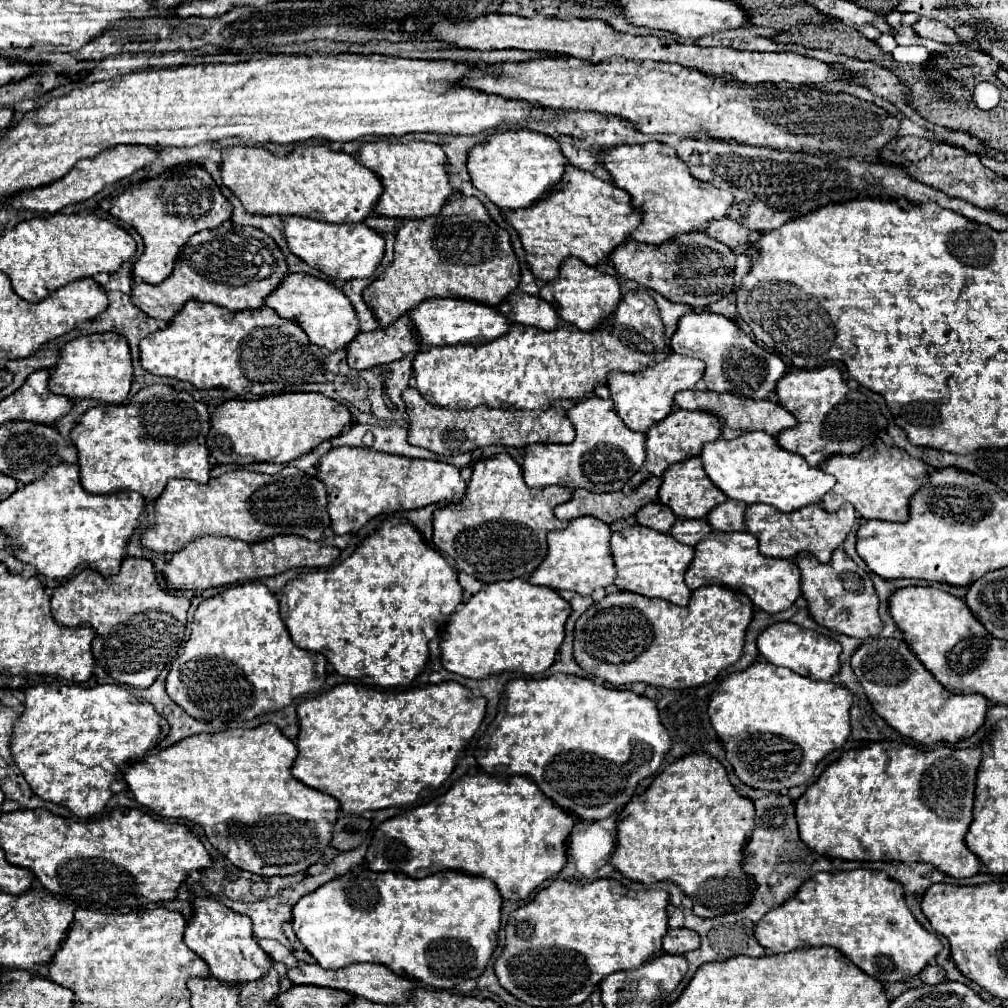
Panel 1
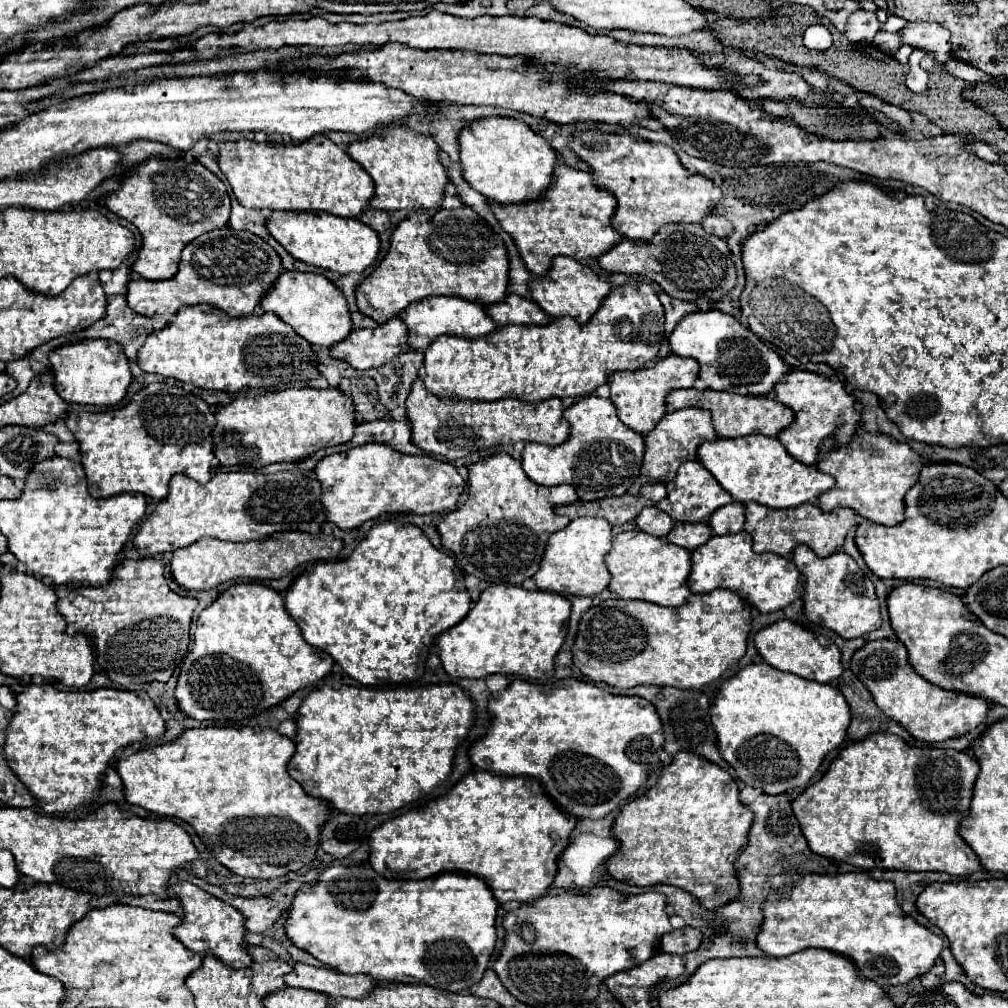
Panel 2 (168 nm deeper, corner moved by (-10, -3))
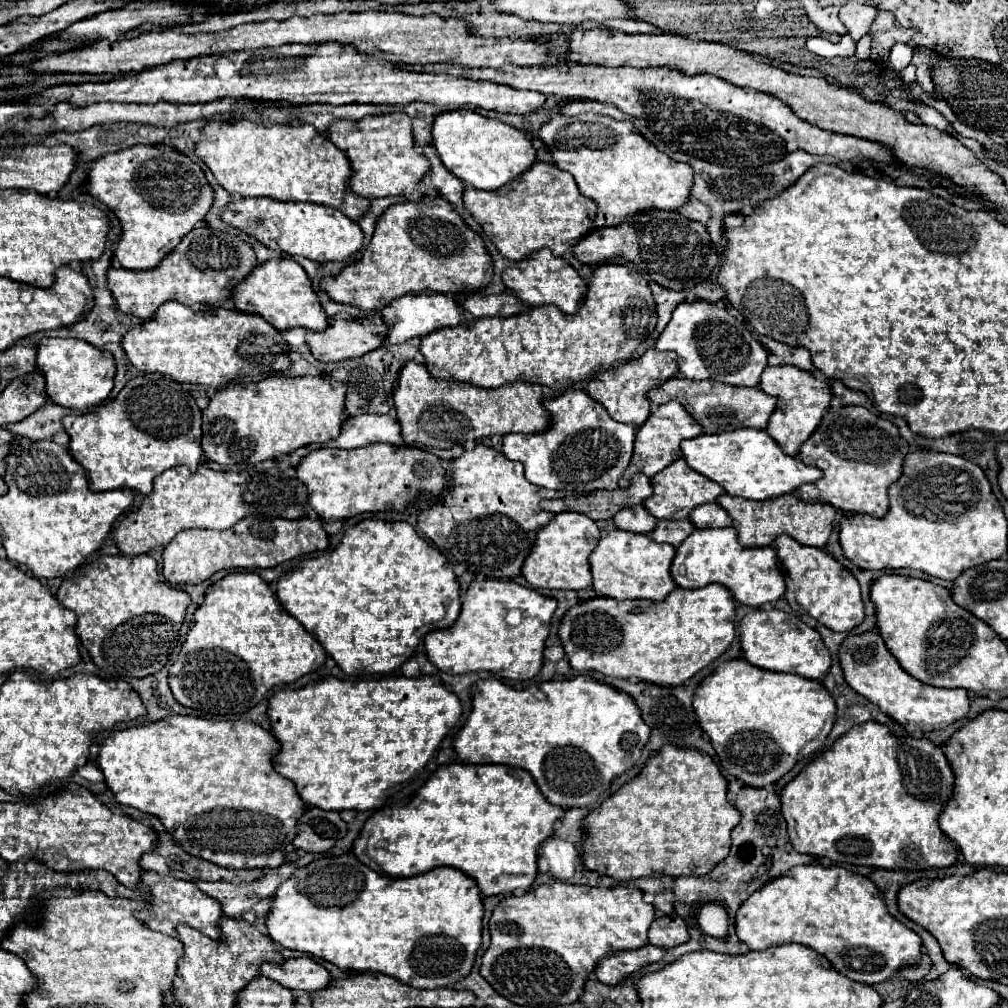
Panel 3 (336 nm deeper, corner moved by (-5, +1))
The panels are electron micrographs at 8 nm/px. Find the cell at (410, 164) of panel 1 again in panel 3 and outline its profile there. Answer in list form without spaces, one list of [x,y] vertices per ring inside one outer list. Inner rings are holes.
[[[406,113],[374,115],[364,117],[362,121],[338,119],[330,127],[328,139],[350,159],[350,191],[368,199],[388,195],[412,195],[430,171],[430,161],[424,155],[418,155],[414,149],[412,119]]]

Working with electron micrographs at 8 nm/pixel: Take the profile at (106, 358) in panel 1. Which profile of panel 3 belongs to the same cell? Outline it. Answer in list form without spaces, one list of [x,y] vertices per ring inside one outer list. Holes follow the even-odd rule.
[[[42,339],[38,343],[36,363],[44,373],[50,401],[62,407],[88,409],[100,405],[114,387],[114,357],[106,355],[106,351],[98,351],[98,347],[82,343],[82,339]]]

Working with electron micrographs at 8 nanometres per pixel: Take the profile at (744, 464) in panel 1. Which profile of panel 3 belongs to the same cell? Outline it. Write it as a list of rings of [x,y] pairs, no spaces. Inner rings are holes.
[[[734,429],[718,435],[702,433],[694,439],[686,439],[680,443],[686,463],[716,481],[726,489],[728,495],[738,495],[744,499],[764,501],[774,499],[786,493],[796,493],[804,483],[816,483],[822,477],[818,467],[804,465],[798,457],[790,457],[782,453],[778,443],[760,429]]]

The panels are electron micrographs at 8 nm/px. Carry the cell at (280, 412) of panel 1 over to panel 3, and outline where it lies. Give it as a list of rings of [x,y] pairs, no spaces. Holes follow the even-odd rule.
[[[272,377],[254,385],[232,385],[220,389],[210,405],[202,411],[202,449],[206,459],[220,465],[236,463],[260,463],[276,459],[278,455],[292,453],[298,447],[310,443],[326,443],[336,439],[344,423],[344,399],[346,387],[340,381],[328,381],[330,377]]]

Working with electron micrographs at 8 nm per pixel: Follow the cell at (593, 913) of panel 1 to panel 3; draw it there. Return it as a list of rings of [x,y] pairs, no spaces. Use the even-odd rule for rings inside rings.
[[[552,881],[524,895],[504,897],[490,919],[492,943],[482,957],[480,975],[506,999],[528,1007],[558,1007],[578,1001],[584,995],[584,983],[598,961],[620,951],[636,951],[648,943],[648,929],[656,913],[652,903],[644,901],[638,887],[590,887]]]

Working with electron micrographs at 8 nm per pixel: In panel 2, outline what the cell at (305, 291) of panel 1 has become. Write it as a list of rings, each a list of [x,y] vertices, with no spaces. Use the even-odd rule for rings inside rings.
[[[283,271],[283,275],[275,279],[275,285],[269,287],[269,291],[261,297],[259,307],[263,311],[275,313],[283,323],[287,323],[297,335],[301,335],[311,345],[333,347],[335,343],[343,341],[353,329],[345,297],[329,279],[317,273]]]

